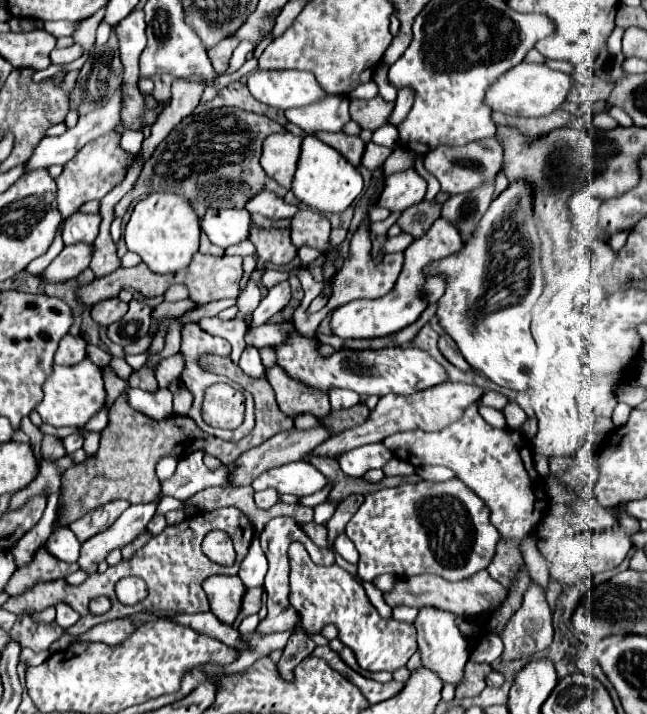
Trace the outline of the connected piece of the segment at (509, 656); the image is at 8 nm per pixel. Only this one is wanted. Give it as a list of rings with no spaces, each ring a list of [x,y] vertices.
[[[531,581],[529,589],[523,595],[521,609],[507,623],[507,627],[501,633],[501,639],[505,645],[501,657],[505,661],[535,655],[551,645],[551,609],[543,595],[543,589],[537,583]]]

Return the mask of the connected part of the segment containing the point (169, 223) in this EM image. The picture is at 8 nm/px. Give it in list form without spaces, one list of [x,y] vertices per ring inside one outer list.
[[[151,193],[133,207],[123,237],[127,249],[141,255],[143,263],[153,269],[153,273],[175,273],[185,269],[191,257],[197,253],[199,235],[199,217],[193,213],[193,207],[189,201],[185,201],[185,197],[177,193]]]

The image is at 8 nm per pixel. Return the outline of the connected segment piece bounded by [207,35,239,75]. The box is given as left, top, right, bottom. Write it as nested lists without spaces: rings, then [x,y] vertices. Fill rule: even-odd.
[[[233,35],[233,37],[225,37],[225,41],[217,43],[217,47],[209,49],[207,55],[209,59],[213,61],[213,69],[217,69],[219,75],[225,73],[225,69],[229,67],[229,59],[231,59],[231,53],[233,49],[239,45],[239,39]]]

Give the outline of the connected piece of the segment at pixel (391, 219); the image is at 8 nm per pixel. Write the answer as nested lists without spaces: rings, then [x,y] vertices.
[[[391,213],[385,221],[379,221],[379,223],[371,223],[371,231],[375,233],[375,235],[387,235],[387,229],[393,225],[393,223],[397,223],[397,217],[399,217],[401,213]]]

